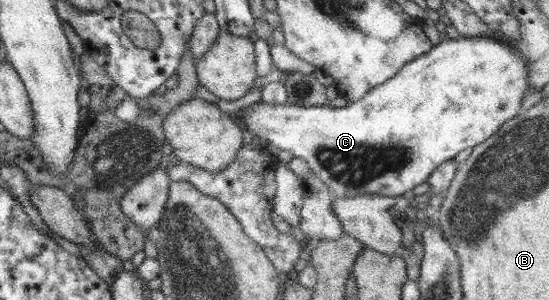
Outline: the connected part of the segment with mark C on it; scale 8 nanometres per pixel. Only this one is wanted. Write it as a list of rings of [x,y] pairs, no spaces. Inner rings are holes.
[[[460,37],[456,40],[443,40],[438,45],[434,45],[428,53],[423,53],[422,56],[418,56],[414,61],[405,63],[394,77],[373,87],[362,99],[349,102],[345,107],[335,108],[329,105],[300,107],[290,103],[272,105],[256,102],[244,109],[239,109],[235,115],[241,117],[247,130],[251,134],[257,135],[265,144],[271,143],[272,145],[276,145],[278,149],[286,149],[286,151],[293,153],[294,156],[306,161],[314,175],[328,186],[335,193],[336,197],[349,198],[364,194],[378,194],[396,198],[404,195],[406,191],[410,191],[410,189],[414,189],[414,187],[427,182],[428,177],[439,165],[453,159],[460,151],[470,149],[470,147],[474,148],[479,143],[486,141],[500,129],[500,126],[504,122],[518,115],[522,99],[529,91],[528,72],[525,66],[527,65],[527,61],[524,59],[524,56],[521,56],[520,52],[512,49],[512,47],[508,47],[508,45],[510,45],[510,42],[506,42],[505,40],[488,39],[486,37]]]

